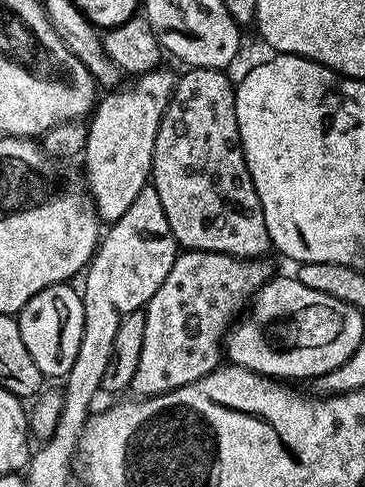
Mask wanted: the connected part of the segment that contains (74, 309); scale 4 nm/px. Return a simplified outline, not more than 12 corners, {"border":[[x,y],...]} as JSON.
{"border":[[69,283],[39,291],[16,314],[46,377],[79,355],[85,303]]}

